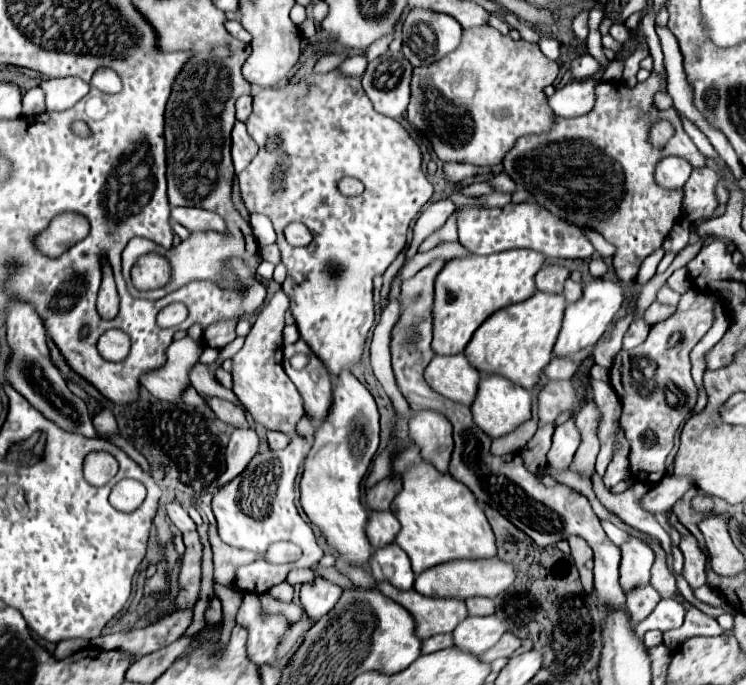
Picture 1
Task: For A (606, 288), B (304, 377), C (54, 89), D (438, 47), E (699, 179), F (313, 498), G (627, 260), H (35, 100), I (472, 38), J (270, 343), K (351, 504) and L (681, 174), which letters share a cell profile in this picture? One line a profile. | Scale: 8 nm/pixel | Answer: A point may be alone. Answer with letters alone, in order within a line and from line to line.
A
B
C
D
E
F K
G
H
I
J
L

